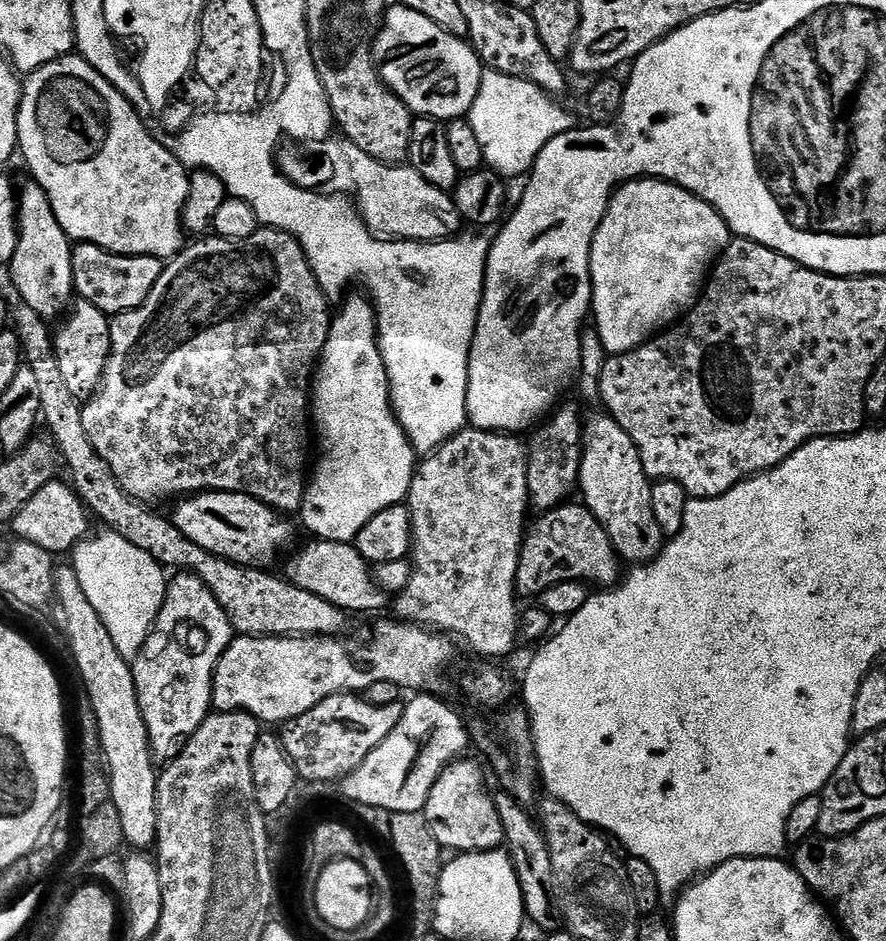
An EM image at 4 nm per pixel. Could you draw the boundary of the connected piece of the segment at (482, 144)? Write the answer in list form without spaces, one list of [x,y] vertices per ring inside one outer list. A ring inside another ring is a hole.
[[[499,74],[481,75],[480,89],[466,119],[474,130],[474,138],[478,138],[478,146],[484,155],[484,164],[488,166],[496,166],[492,164],[525,164],[525,166],[531,166],[536,162],[536,155],[554,137],[560,136],[563,132],[573,131],[574,123],[572,124],[571,118],[552,100],[555,99],[549,93],[544,92],[529,80]]]

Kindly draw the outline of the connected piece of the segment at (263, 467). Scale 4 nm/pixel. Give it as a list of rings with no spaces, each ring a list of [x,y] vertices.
[[[264,226],[250,234],[250,238],[241,240],[223,240],[215,234],[197,240],[200,240],[197,244],[189,243],[165,263],[163,274],[141,307],[111,319],[110,358],[99,390],[82,407],[82,430],[90,440],[90,446],[120,484],[120,489],[145,506],[152,506],[155,500],[164,500],[167,496],[184,498],[202,492],[241,492],[260,500],[277,513],[299,513],[300,504],[304,501],[306,469],[310,464],[310,381],[320,352],[326,346],[329,301],[318,286],[304,252],[287,232]]]

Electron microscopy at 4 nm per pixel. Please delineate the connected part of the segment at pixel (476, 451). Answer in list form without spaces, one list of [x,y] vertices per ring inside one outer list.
[[[471,426],[451,436],[441,448],[427,453],[420,464],[420,469],[413,474],[408,484],[408,499],[406,507],[410,514],[410,526],[412,527],[412,549],[410,551],[411,572],[409,582],[402,594],[395,597],[395,615],[400,618],[407,617],[409,621],[415,622],[429,630],[435,630],[441,634],[447,634],[457,641],[465,640],[480,658],[492,658],[488,656],[508,656],[512,652],[512,646],[517,643],[516,625],[518,623],[517,609],[508,608],[508,592],[510,596],[510,584],[504,581],[504,552],[519,553],[522,543],[522,527],[520,528],[520,515],[526,508],[528,495],[528,474],[526,465],[526,450],[519,444],[517,437],[503,432],[487,432],[481,428]]]

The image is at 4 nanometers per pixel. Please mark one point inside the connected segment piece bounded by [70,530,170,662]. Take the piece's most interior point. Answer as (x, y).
(126, 588)

